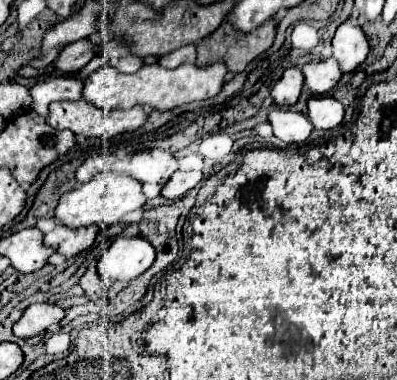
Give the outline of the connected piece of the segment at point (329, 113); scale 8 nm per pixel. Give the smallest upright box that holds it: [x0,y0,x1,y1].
[308,95,344,129]

